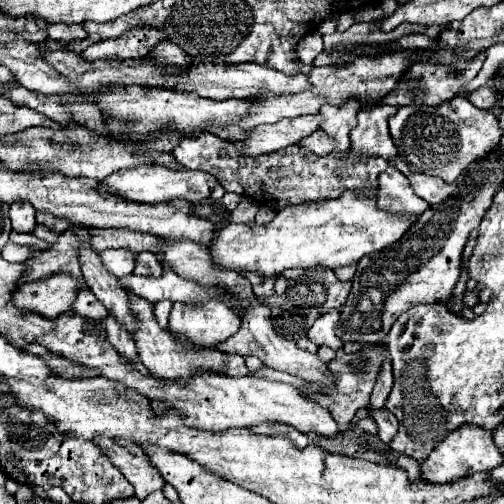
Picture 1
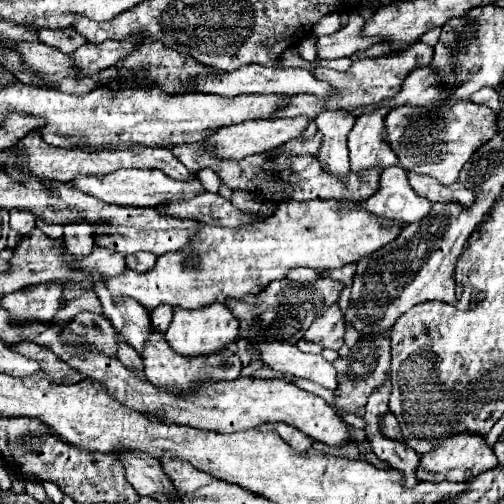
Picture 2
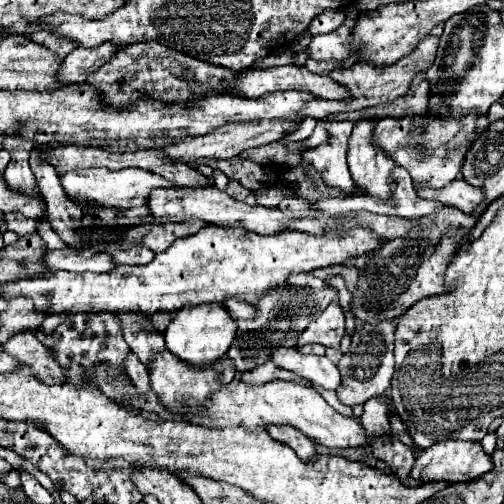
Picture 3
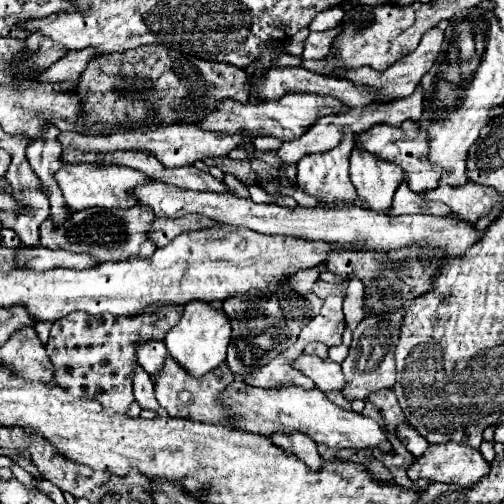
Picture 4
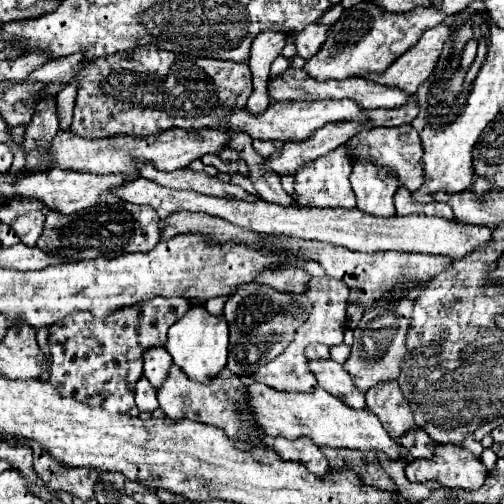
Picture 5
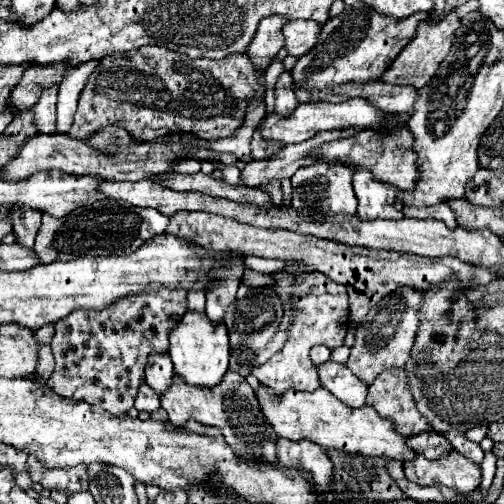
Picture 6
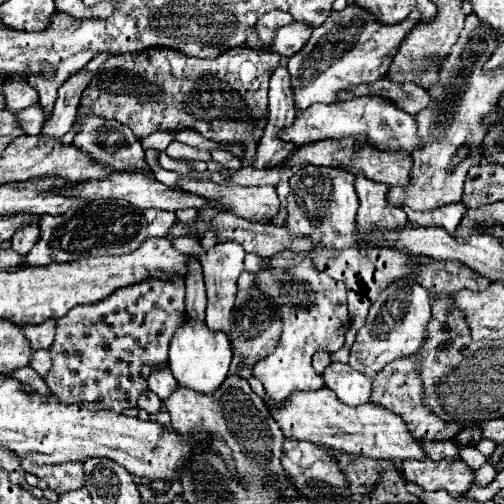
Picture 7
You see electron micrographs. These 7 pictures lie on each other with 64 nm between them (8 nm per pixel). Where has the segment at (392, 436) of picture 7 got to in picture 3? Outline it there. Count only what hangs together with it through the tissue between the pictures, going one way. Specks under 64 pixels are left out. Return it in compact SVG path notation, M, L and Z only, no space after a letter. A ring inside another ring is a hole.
M234 378L230 384L226 384L224 388L220 388L216 394L212 394L206 402L208 412L202 416L174 416L168 414L166 408L162 408L162 404L156 400L156 394L152 392L152 396L148 396L148 400L140 400L136 396L136 390L132 388L130 380L126 384L126 390L130 394L130 404L134 408L140 410L150 410L160 414L162 418L182 418L188 420L192 424L208 424L212 428L246 428L248 432L258 432L258 430L266 430L266 426L276 424L276 426L294 426L300 432L304 432L308 438L312 438L316 444L324 444L328 448L348 448L348 446L364 446L364 444L372 444L376 440L376 436L370 436L366 432L366 428L362 426L362 422L358 418L346 418L342 414L338 414L314 388L306 388L302 384L296 382L278 382L274 380L272 384L264 384L264 386L248 386L244 384L240 378Z

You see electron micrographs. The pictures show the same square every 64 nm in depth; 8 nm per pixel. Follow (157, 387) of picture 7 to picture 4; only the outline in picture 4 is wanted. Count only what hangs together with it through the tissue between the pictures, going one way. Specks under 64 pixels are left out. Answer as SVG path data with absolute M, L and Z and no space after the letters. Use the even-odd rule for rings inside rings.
M148 342L144 346L138 348L138 364L152 376L152 380L156 380L168 358L168 352L164 348L164 342Z

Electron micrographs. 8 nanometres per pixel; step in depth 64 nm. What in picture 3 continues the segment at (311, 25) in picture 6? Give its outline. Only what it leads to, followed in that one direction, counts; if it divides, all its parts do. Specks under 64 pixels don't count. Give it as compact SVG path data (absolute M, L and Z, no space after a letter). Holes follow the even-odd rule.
M356 10L344 20L344 24L328 34L312 36L312 42L308 46L308 56L314 60L344 60L348 58L348 32L354 26Z

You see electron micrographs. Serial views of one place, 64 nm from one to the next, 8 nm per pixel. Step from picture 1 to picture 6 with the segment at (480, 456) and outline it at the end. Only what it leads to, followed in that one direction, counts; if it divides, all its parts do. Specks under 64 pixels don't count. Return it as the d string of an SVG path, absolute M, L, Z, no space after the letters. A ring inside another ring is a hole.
M458 452L442 456L440 460L426 460L418 456L416 460L404 462L404 474L410 482L420 486L448 486L458 494L470 494L480 484L480 466L464 460Z

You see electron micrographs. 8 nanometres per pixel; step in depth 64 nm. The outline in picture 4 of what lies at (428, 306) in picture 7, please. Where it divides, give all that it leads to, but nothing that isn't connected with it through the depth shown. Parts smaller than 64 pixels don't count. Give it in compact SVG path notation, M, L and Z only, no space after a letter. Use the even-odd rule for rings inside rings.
M398 308L390 314L366 316L358 324L358 328L354 330L354 340L352 340L348 358L342 362L342 372L348 380L348 388L344 388L344 396L348 400L366 398L370 392L380 390L380 388L390 388L396 382L394 350L400 340L402 322L404 322L404 308Z

